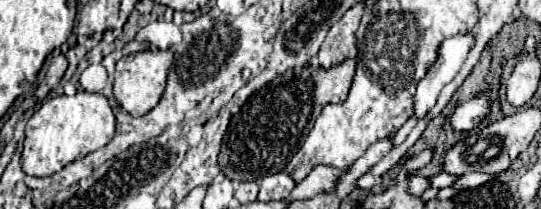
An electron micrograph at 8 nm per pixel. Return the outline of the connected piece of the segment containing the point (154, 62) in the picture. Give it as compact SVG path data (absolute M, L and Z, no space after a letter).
M139 51L135 55L121 57L115 69L115 83L113 93L117 103L131 115L145 115L149 113L161 99L169 75L169 67L173 63L171 51Z

